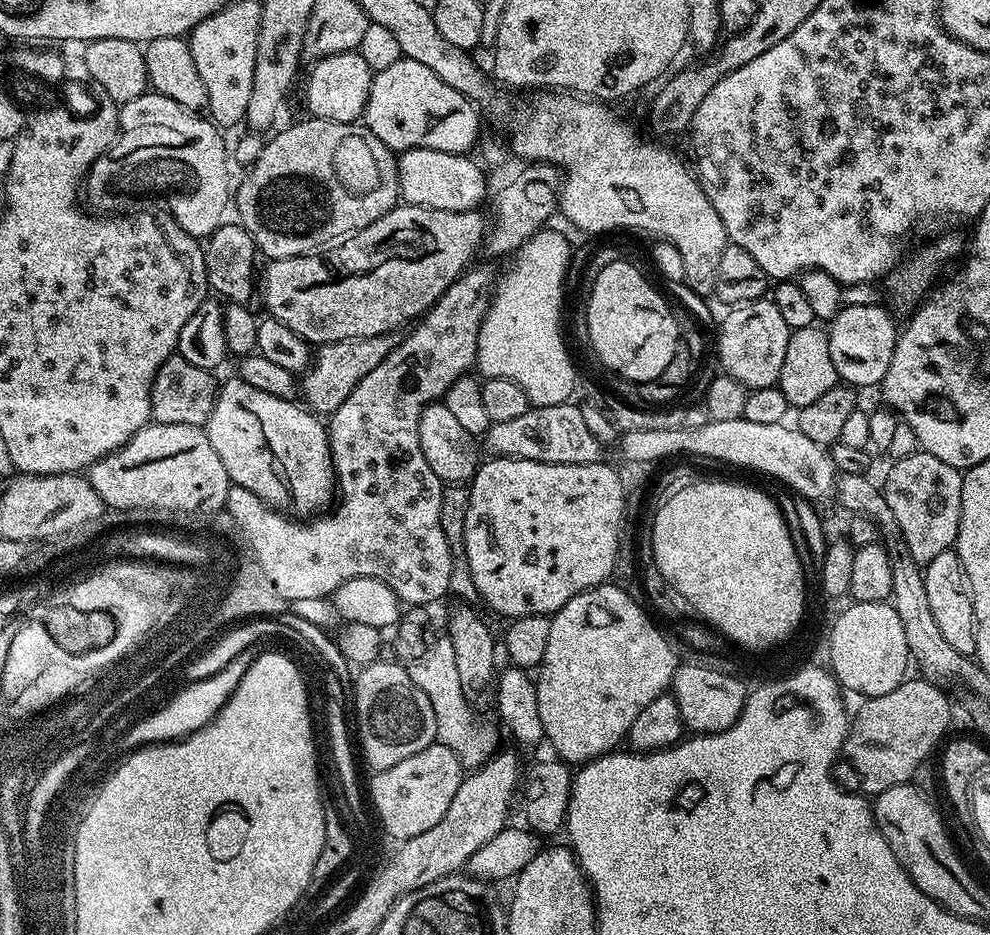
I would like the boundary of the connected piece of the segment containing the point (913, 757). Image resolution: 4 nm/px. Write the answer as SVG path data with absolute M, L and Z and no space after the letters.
M905 678L890 694L867 697L851 717L842 756L864 783L865 793L885 792L890 786L909 783L936 743L938 748L945 739L944 731L952 720L952 704L944 693L947 691L929 680L912 679Z

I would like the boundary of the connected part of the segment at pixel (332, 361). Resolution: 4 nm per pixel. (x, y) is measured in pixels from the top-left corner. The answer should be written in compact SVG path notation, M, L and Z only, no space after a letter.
M383 332L380 336L371 336L365 340L343 340L333 344L322 344L315 349L314 359L309 363L298 384L298 392L303 403L317 414L331 414L350 398L354 386L388 357L398 343L396 332Z

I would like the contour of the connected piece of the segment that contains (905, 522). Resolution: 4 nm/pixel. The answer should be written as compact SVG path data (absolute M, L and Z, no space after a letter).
M923 450L911 452L891 466L884 484L882 480L882 491L894 518L898 518L910 558L921 566L934 562L934 558L949 551L958 538L964 481L961 469L946 466L946 462Z

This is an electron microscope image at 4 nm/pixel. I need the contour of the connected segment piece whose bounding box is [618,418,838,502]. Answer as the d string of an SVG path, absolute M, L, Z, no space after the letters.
M705 419L693 429L676 430L634 430L625 432L619 437L620 452L632 464L652 464L655 460L664 460L667 456L701 456L704 460L717 460L720 464L733 464L736 468L753 468L756 472L765 472L776 480L781 480L781 485L787 486L793 493L799 494L809 502L816 502L819 496L833 495L836 486L838 471L829 456L829 449L822 444L810 442L806 434L797 432L795 427L787 423L765 426L763 422L750 422L746 419L721 420Z

